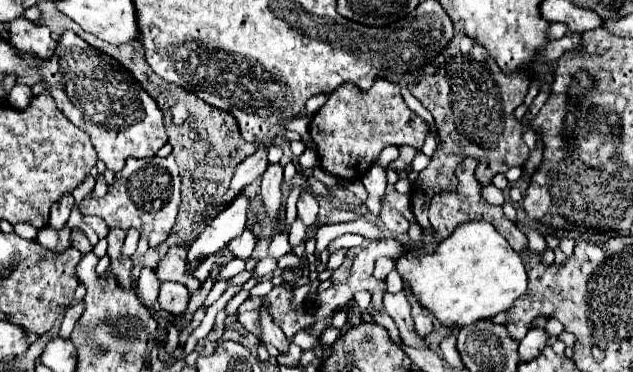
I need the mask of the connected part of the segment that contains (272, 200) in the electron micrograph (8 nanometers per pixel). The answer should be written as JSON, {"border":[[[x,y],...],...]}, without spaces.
{"border":[[[268,164],[266,172],[262,174],[262,200],[264,200],[268,216],[274,222],[284,212],[284,200],[282,200],[280,184],[282,184],[282,166],[280,164]]]}

